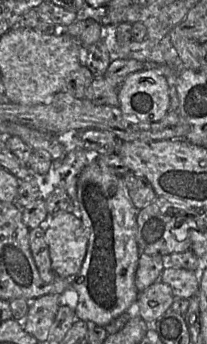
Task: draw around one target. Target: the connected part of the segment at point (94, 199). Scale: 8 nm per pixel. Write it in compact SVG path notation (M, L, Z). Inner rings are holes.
M96 161L87 165L77 179L77 203L80 220L86 230L88 244L86 255L79 273L72 277L74 290L78 293L78 304L75 311L77 320L93 322L105 327L121 314L133 311L139 291L135 285L135 273L139 260L139 249L136 241L138 211L125 188L121 176L111 173Z

